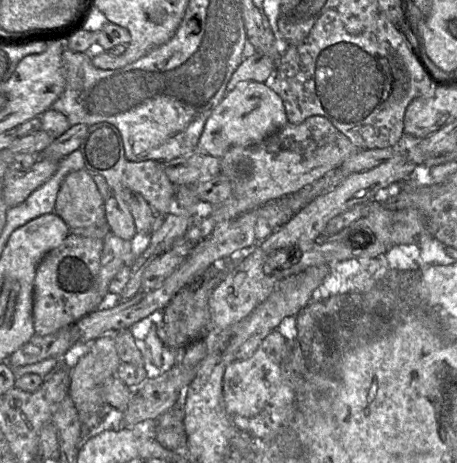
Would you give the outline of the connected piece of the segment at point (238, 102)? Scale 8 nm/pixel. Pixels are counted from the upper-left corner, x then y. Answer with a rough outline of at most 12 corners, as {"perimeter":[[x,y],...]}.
{"perimeter":[[241,82],[207,119],[196,150],[220,158],[287,123],[264,82]]}

